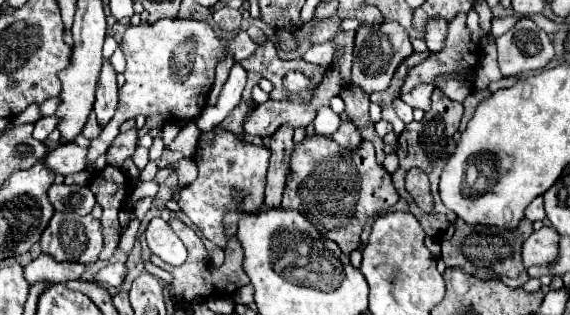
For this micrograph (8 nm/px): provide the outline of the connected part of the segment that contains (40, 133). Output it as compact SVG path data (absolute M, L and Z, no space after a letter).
M52 115L52 117L44 117L44 119L38 119L38 121L34 123L34 133L32 133L32 137L38 139L38 141L46 141L48 135L56 129L56 123L58 123L58 119L56 119L54 115Z

